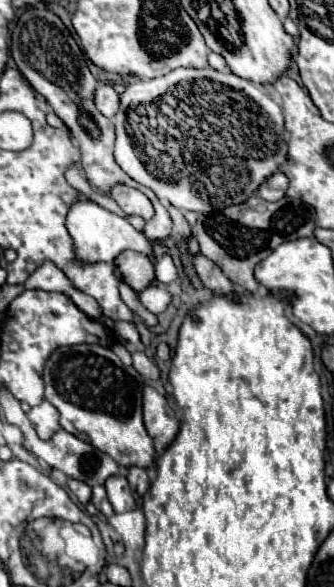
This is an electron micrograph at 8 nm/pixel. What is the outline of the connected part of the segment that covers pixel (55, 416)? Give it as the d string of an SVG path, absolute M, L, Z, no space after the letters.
M43 401L41 405L37 407L31 407L31 411L27 413L31 425L35 427L39 439L47 441L53 437L55 431L59 431L59 411L49 403L49 401Z

